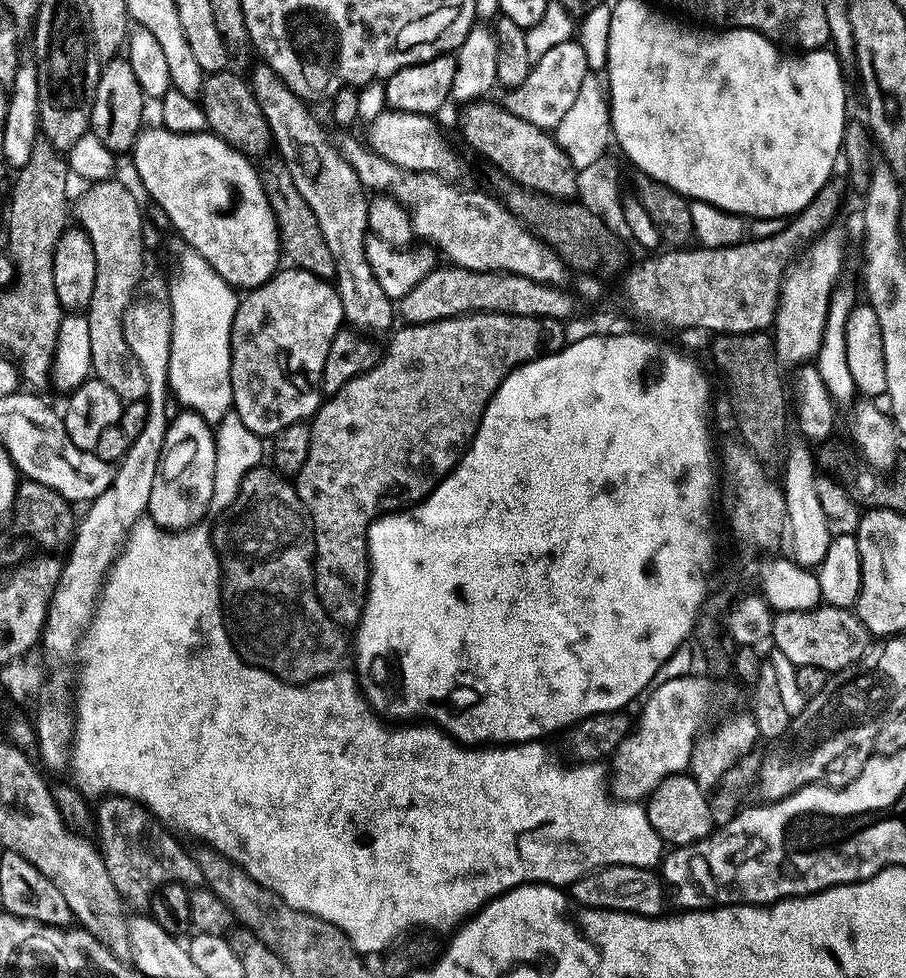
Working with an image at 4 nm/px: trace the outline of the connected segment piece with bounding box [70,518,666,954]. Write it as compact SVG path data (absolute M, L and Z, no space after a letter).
M143 518L137 521L132 528L128 540L124 544L124 550L116 560L112 569L108 572L104 588L101 590L100 598L96 609L93 612L92 621L85 629L83 636L79 641L78 661L80 660L80 681L74 684L74 715L75 728L72 734L70 749L70 773L75 787L80 789L86 798L103 797L105 794L113 796L125 796L128 799L136 800L143 804L149 812L164 826L177 828L175 831L189 832L194 839L200 840L201 845L212 848L225 856L227 860L232 860L241 868L246 870L250 878L254 878L262 886L274 890L282 902L294 906L294 910L302 910L306 914L314 914L342 930L352 947L361 954L368 952L383 953L391 949L405 934L413 930L431 930L433 933L443 934L451 933L460 927L468 917L474 915L481 906L489 904L496 896L501 896L503 892L509 892L511 888L517 888L519 884L555 884L557 886L570 886L580 876L585 876L587 872L594 872L598 868L606 866L638 866L639 868L655 869L661 863L662 853L666 845L660 839L660 835L650 826L648 809L643 803L630 800L614 799L610 791L610 776L603 763L581 764L568 763L559 764L554 757L548 753L548 748L544 742L529 742L527 744L509 744L507 746L465 746L458 740L453 740L451 736L440 731L439 728L427 722L404 722L399 726L393 726L391 723L378 720L377 713L372 711L368 705L368 699L360 691L360 681L355 671L337 670L331 676L324 676L320 681L310 681L305 684L288 684L284 680L279 680L274 674L266 670L256 668L252 664L247 664L236 653L236 647L232 644L232 637L228 635L228 625L226 623L226 613L222 603L222 573L220 571L220 557L216 554L216 547L212 545L213 525L208 522L195 524L192 528L186 528L183 532L169 532L167 528L159 528L151 518Z

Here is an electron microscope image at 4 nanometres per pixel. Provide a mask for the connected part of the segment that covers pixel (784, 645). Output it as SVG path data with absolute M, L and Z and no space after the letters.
M827 604L810 611L777 613L773 617L770 640L775 644L773 647L797 667L818 666L830 674L856 664L872 645L871 632L851 609Z

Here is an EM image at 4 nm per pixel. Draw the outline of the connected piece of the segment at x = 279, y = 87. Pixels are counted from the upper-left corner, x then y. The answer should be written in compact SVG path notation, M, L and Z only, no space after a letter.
M260 62L253 70L252 76L249 75L248 83L255 94L255 100L266 118L268 129L271 130L271 143L273 144L277 155L287 166L292 182L298 189L302 199L310 210L314 212L318 226L324 242L330 249L334 257L335 274L334 287L339 294L339 301L342 302L342 310L345 321L357 331L375 336L384 331L387 333L395 323L396 312L393 299L389 298L378 284L378 280L373 276L373 272L365 258L365 238L368 235L368 205L369 199L364 187L361 186L361 180L357 172L353 170L347 159L341 155L337 145L331 144L324 134L323 128L314 118L309 108L299 96L293 94L284 83L277 78L271 67Z

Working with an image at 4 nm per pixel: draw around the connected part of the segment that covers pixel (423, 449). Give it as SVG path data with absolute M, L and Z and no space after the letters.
M469 312L463 316L451 316L445 320L435 320L429 324L410 324L407 326L400 326L400 329L397 327L395 331L391 333L391 336L393 335L392 341L389 342L388 349L386 347L383 349L382 355L380 359L377 360L375 366L370 370L360 373L359 376L354 377L350 382L346 382L346 386L342 386L342 390L331 393L331 395L321 403L320 407L317 408L315 416L311 417L310 420L310 454L306 454L306 466L302 466L302 470L294 478L294 487L298 494L298 498L304 504L304 508L308 512L308 516L312 520L312 529L316 531L316 593L322 602L322 606L326 610L326 614L330 614L330 618L334 623L341 626L355 626L360 623L360 616L364 612L364 603L368 597L368 573L370 571L370 561L368 558L369 526L371 526L371 524L374 523L381 514L387 513L389 510L400 510L405 506L419 504L424 497L429 496L432 491L436 489L437 484L439 484L440 481L443 480L453 468L455 468L457 462L459 462L461 456L463 456L464 451L468 449L469 444L471 444L473 438L476 437L476 431L480 425L480 419L484 413L484 407L488 405L488 400L498 390L500 383L502 383L515 368L520 368L524 364L530 363L531 360L538 359L539 356L549 356L550 354L559 352L566 343L564 327L565 325L561 323L561 321L555 320L554 318L546 318L545 316L507 316L501 312Z

